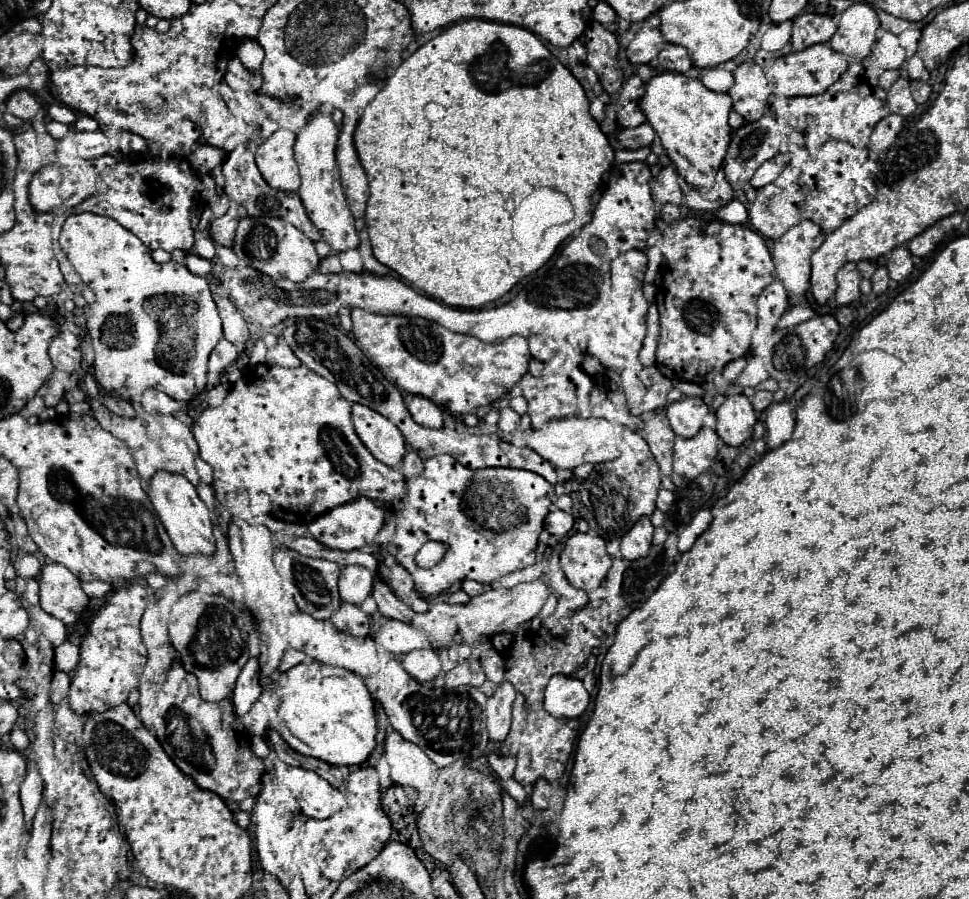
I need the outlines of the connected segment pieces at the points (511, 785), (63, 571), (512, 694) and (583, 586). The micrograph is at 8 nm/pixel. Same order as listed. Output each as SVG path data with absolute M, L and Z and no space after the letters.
M506 780L506 782L504 782L504 788L506 788L506 792L508 792L518 804L524 804L524 802L526 802L528 792L526 792L526 788L524 788L522 784L518 784L516 780Z
M50 562L40 570L38 582L40 582L40 608L46 614L50 614L50 616L58 618L60 622L64 622L66 626L70 626L76 620L78 612L82 612L82 608L86 604L86 594L80 588L80 580L68 568Z
M504 682L498 686L496 694L488 698L488 704L484 708L486 714L486 728L490 734L490 740L504 740L510 732L512 722L512 704L516 698L516 688L510 682Z
M574 532L564 548L562 548L562 554L560 554L560 566L562 566L562 572L566 574L566 578L570 580L572 586L580 588L580 590L586 590L586 592L592 592L608 574L610 566L612 566L612 556L606 552L606 544L602 538L598 538L596 534L582 534L582 532Z

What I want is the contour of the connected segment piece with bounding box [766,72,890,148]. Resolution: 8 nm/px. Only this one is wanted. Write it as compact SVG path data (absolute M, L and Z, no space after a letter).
M844 72L840 80L828 92L820 96L782 98L778 94L772 94L772 98L768 100L768 108L766 108L768 114L770 114L770 108L778 120L786 116L792 116L796 120L796 128L792 130L790 138L802 146L806 146L808 142L824 144L828 140L846 140L856 148L866 148L870 146L870 134L872 134L874 124L882 120L886 114L890 114L886 102L876 98L864 82L852 80L850 72Z

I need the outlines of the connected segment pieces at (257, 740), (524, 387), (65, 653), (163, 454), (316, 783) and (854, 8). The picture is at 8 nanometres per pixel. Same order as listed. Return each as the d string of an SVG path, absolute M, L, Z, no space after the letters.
M254 736L254 740L252 740L252 752L254 752L258 758L266 758L266 756L270 754L270 746L268 746L268 742L266 742L264 738Z
M526 374L512 390L514 396L526 396L528 400L528 416L532 426L538 428L553 418L563 418L571 414L578 406L576 388L568 376L554 376L546 374L544 378L536 380L538 376Z
M62 644L60 648L56 648L56 668L66 672L66 674L72 674L74 672L74 662L76 662L76 650L70 652L68 644Z
M92 400L90 404L92 404L92 416L100 422L100 426L104 430L108 430L110 434L114 434L118 440L122 440L122 442L128 444L128 448L130 448L130 452L134 456L134 462L136 462L136 472L138 472L138 476L142 480L150 480L156 472L168 470L168 472L186 476L194 486L198 486L202 482L200 476L196 474L196 468L194 468L194 454L192 454L192 450L184 442L174 440L174 438L168 438L166 442L152 442L148 438L148 434L146 434L146 422L142 418L136 418L136 416L134 418L116 416L110 410L106 410L102 406L102 402L98 402L98 400Z
M286 768L276 774L274 788L284 794L292 794L300 806L300 812L308 818L324 820L346 806L342 790L334 790L312 770Z
M854 2L842 12L838 32L830 38L830 46L846 56L866 58L876 48L876 34L880 18L876 10L866 2Z

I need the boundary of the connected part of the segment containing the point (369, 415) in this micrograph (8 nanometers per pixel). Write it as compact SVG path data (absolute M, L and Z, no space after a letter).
M352 402L350 410L356 434L368 446L368 450L384 464L398 468L404 454L408 452L408 442L400 428L386 416L364 404Z

